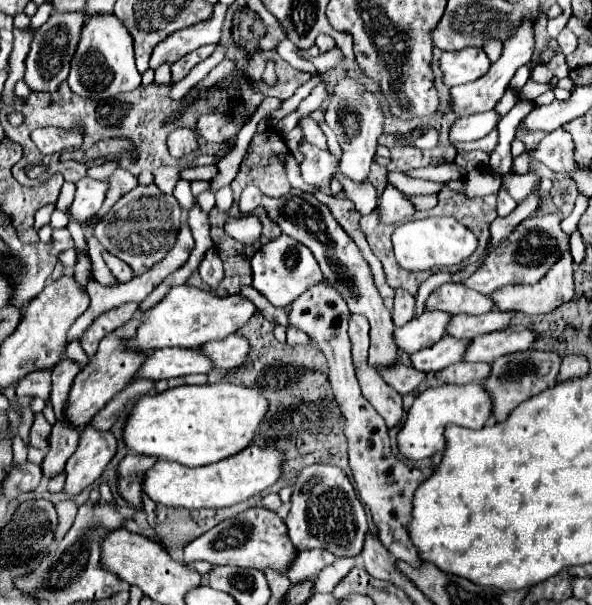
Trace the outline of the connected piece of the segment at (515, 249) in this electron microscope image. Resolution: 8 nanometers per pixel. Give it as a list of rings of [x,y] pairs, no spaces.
[[[556,213],[546,215],[534,215],[530,219],[524,219],[510,235],[508,239],[484,261],[482,267],[478,267],[468,279],[462,283],[480,291],[480,293],[494,293],[496,289],[510,285],[510,283],[536,283],[540,277],[548,273],[548,269],[560,259],[564,251],[570,249],[570,237],[560,227],[560,217]]]

